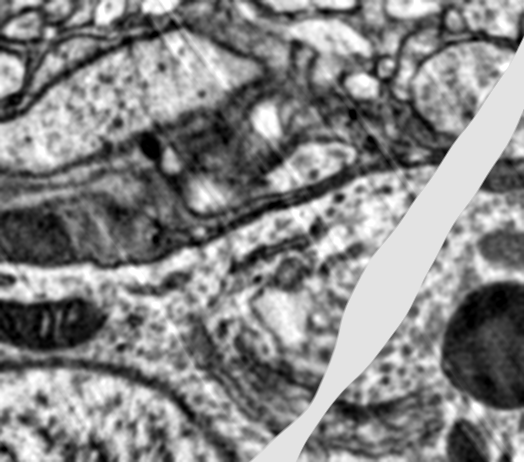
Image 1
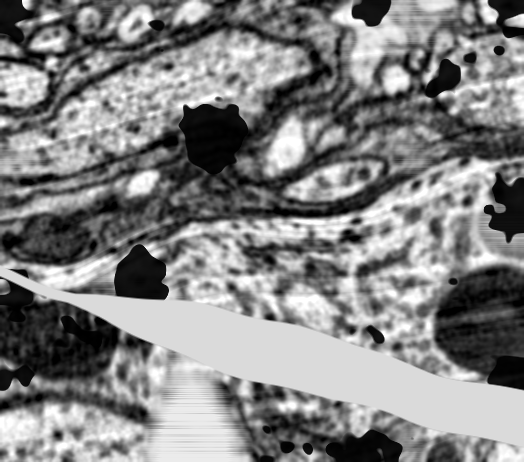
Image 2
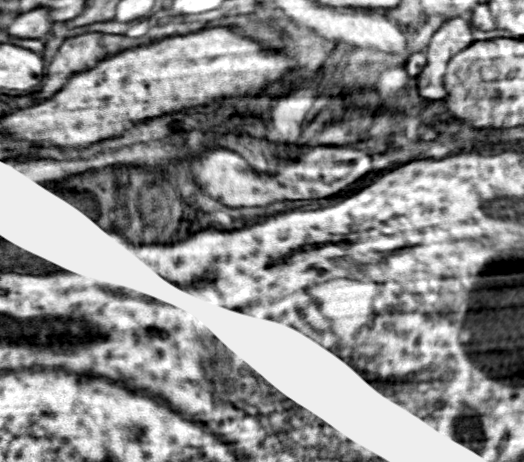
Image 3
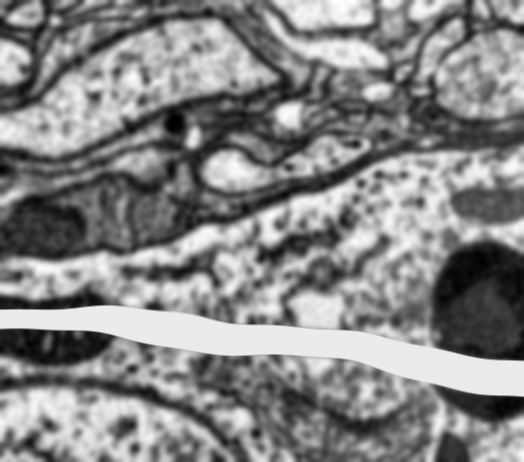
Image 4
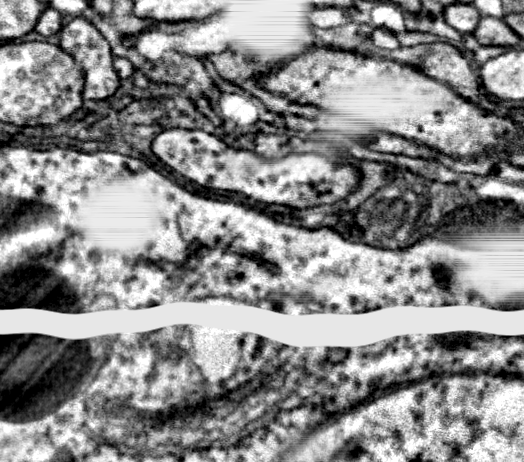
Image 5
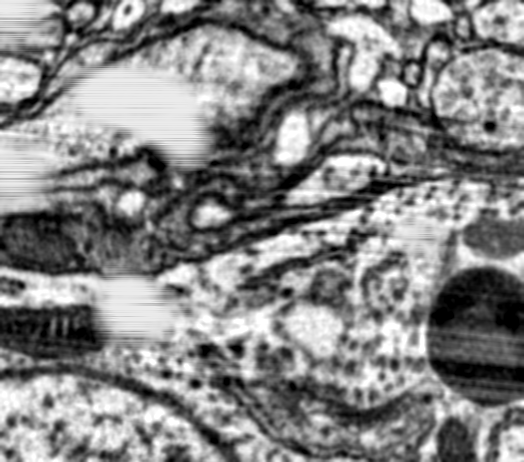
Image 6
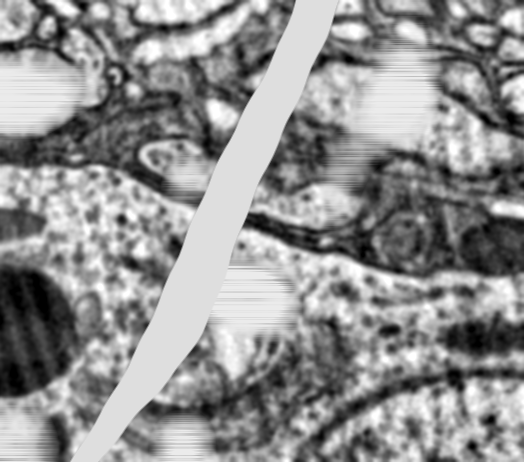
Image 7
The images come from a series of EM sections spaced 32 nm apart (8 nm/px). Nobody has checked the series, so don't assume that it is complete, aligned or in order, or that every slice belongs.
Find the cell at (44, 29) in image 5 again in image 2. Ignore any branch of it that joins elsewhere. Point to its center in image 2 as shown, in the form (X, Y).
(467, 14)

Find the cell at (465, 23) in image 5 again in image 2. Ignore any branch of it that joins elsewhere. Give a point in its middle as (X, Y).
(87, 21)

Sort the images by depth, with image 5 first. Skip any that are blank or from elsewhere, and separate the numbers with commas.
5, 7, 3, 4, 1, 6, 2

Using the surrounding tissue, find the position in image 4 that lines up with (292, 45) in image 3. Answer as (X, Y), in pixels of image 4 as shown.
(275, 62)

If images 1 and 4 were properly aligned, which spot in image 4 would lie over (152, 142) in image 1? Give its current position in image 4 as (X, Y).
(179, 119)

